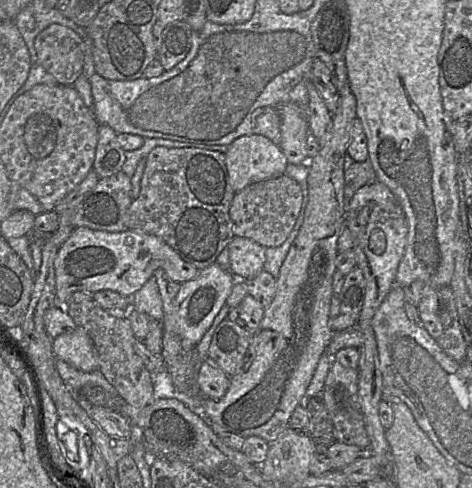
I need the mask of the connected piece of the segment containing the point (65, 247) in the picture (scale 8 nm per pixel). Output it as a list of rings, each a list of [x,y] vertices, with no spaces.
[[[76,227],[59,248],[54,262],[54,306],[66,311],[67,298],[74,292],[94,294],[102,290],[116,291],[132,297],[161,268],[178,283],[194,279],[199,270],[185,262],[165,242],[141,231],[108,232]]]

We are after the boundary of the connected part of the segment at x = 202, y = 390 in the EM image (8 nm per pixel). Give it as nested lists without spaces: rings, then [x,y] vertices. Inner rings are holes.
[[[206,357],[198,367],[197,390],[204,398],[218,400],[229,388],[230,377],[214,362]]]

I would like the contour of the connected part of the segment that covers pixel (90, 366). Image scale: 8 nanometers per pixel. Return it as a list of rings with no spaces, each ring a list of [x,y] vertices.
[[[82,327],[54,338],[53,353],[57,360],[62,360],[82,372],[93,372],[99,368],[93,342]]]

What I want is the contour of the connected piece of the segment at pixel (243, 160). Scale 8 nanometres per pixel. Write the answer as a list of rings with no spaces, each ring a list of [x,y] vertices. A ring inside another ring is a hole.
[[[260,135],[235,139],[225,152],[225,163],[235,193],[285,172],[289,164],[279,146]]]

